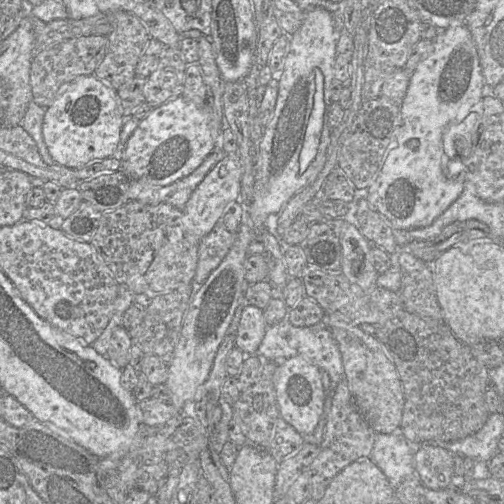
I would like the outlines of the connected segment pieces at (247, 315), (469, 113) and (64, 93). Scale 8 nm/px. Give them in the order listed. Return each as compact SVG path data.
M247 303L242 310L235 346L245 354L256 354L267 327L263 310Z
M461 24L458 26L446 28L444 30L439 30L438 34L432 40L432 42L433 44L428 47L428 51L432 51L432 54L430 54L426 59L422 60L413 71L405 97L400 103L399 125L394 131L391 148L384 158L383 165L376 179L365 191L365 197L369 203L385 217L394 230L409 230L431 225L434 220L460 196L464 189L465 183L465 165L464 170L460 173L459 176L455 178L449 178L445 171L449 165L450 160L459 158L464 164L462 158L470 158L471 153L467 154L467 152L471 148L475 148L475 145L471 145L473 129L477 119L483 112L482 98L486 94L486 86L482 75L477 50L467 25Z
M94 75L80 76L62 85L53 103L45 109L42 126L43 138L55 164L76 169L115 155L125 119L114 88Z

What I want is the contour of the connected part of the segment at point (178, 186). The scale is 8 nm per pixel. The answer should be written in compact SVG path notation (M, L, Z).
M223 149L220 151L213 150L193 172L166 186L147 185L129 178L129 200L153 205L165 203L184 210L199 183L226 154Z

